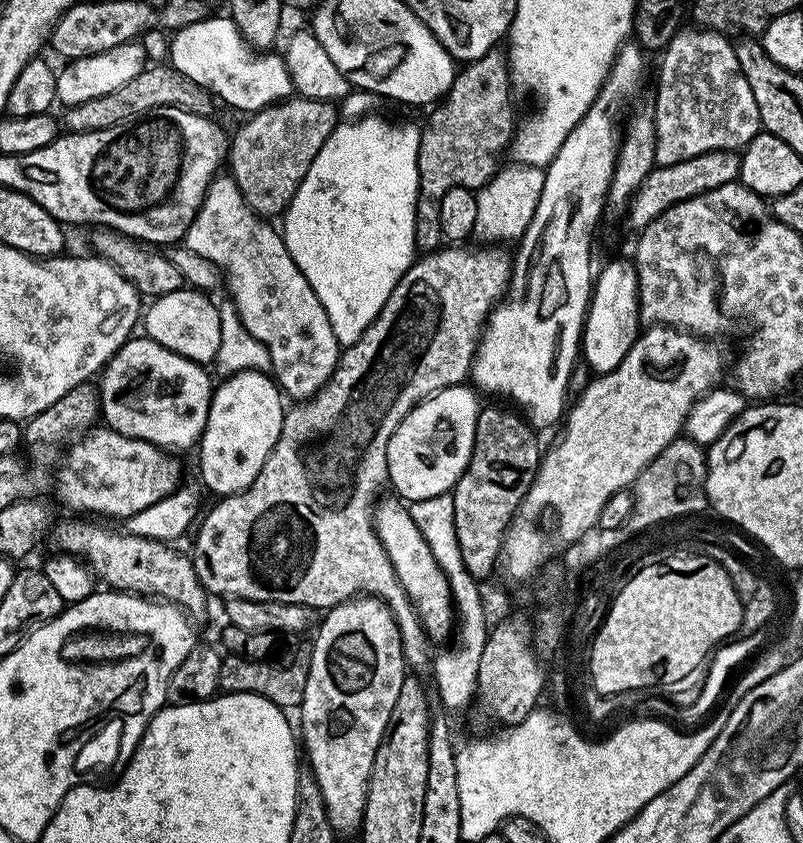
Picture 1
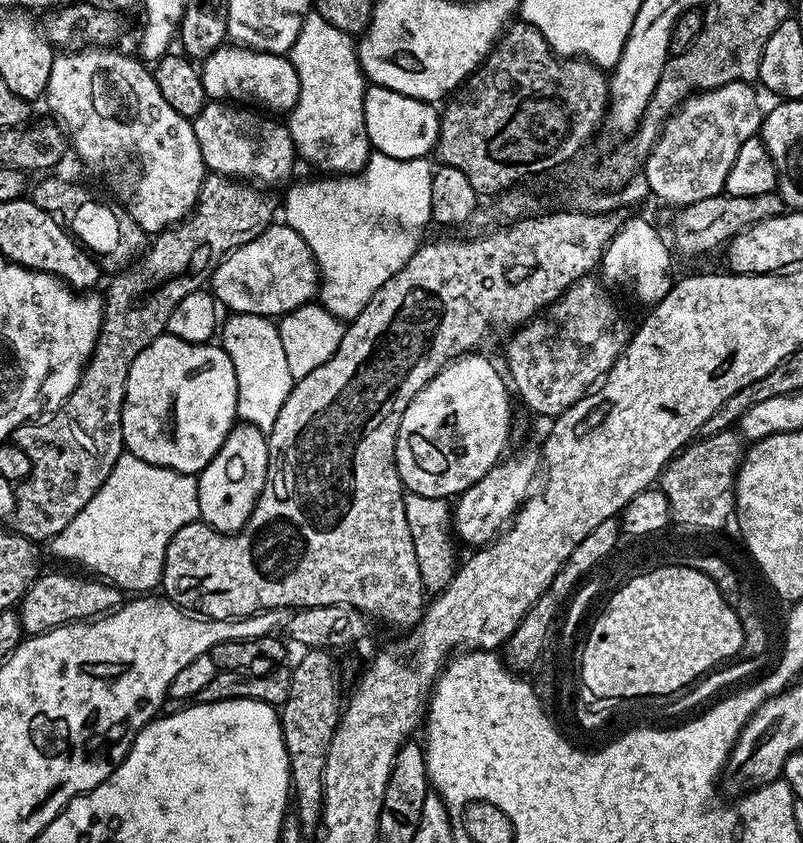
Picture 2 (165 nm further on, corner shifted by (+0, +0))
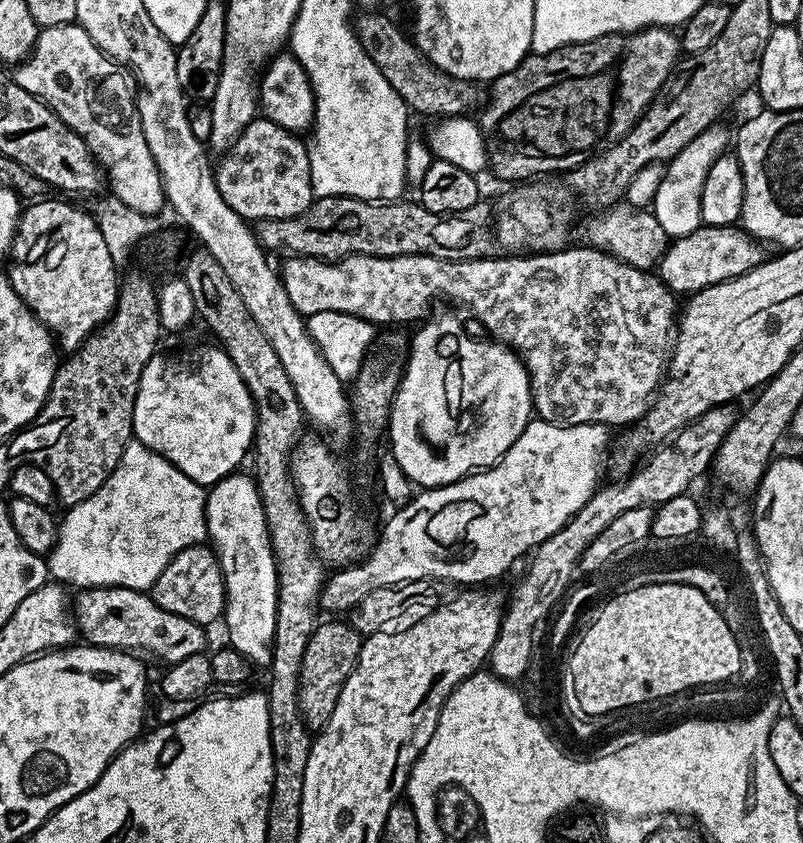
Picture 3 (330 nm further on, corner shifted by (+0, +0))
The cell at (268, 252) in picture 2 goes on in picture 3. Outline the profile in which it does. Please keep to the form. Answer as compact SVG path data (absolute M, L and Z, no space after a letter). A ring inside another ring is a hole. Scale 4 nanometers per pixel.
M565 246L555 252L537 252L535 254L512 254L516 256L499 256L493 254L482 260L443 260L433 256L343 256L341 260L319 260L309 256L289 255L282 267L282 279L286 294L290 294L290 302L294 310L307 318L323 311L340 311L342 314L360 316L369 320L375 326L404 326L411 320L419 321L424 311L435 302L439 296L445 296L464 308L469 308L480 319L480 324L485 328L491 339L509 347L524 364L528 371L528 381L532 387L532 406L535 415L539 419L551 424L632 424L643 421L648 413L648 407L666 375L666 369L670 359L670 345L674 340L674 329L678 324L677 297L669 288L661 282L659 275L643 268L635 268L626 262L616 260L608 253L598 248L583 246L584 248L572 248Z

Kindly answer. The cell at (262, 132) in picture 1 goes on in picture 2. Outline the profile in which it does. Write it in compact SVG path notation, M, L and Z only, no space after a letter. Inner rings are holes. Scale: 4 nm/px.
M205 175L204 182L200 185L200 197L196 199L196 206L190 215L179 224L164 229L147 245L142 258L108 280L108 293L103 293L102 296L104 321L92 357L88 359L84 373L80 375L80 384L47 418L18 426L11 434L11 443L31 452L31 474L17 485L16 508L12 515L13 529L20 536L37 544L50 542L90 502L90 498L101 488L102 482L106 482L110 470L114 470L114 462L118 462L118 458L126 450L122 434L122 406L126 398L126 378L134 358L138 358L138 354L146 350L150 342L165 335L174 306L178 306L178 302L182 302L186 294L201 291L209 283L212 271L233 248L258 238L258 234L265 232L268 225L273 223L275 216L272 215L275 212L277 215L278 204L264 192L267 191L257 190L230 176Z

